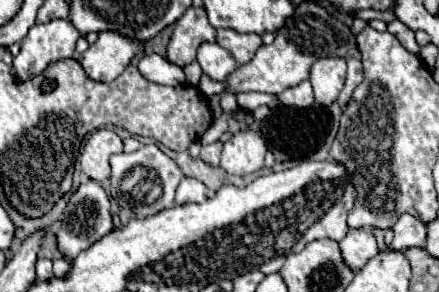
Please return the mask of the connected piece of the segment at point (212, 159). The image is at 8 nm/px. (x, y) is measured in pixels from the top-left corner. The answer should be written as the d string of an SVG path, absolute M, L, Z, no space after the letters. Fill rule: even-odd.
M221 141L211 143L211 145L205 145L205 147L201 149L201 159L203 159L205 163L217 167L217 165L219 165L219 157L221 157L221 147L223 147Z

